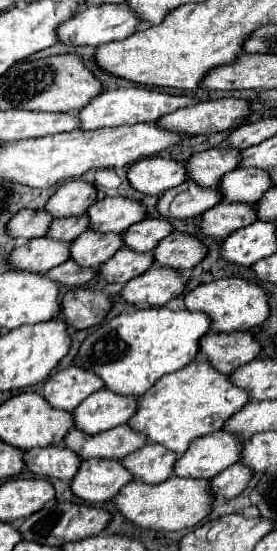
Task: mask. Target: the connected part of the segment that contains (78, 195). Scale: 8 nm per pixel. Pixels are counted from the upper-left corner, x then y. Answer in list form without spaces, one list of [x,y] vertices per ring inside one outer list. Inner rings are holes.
[[[71,180],[57,188],[57,192],[47,200],[45,210],[53,218],[71,218],[71,216],[83,216],[93,202],[95,202],[95,188],[87,182]]]

